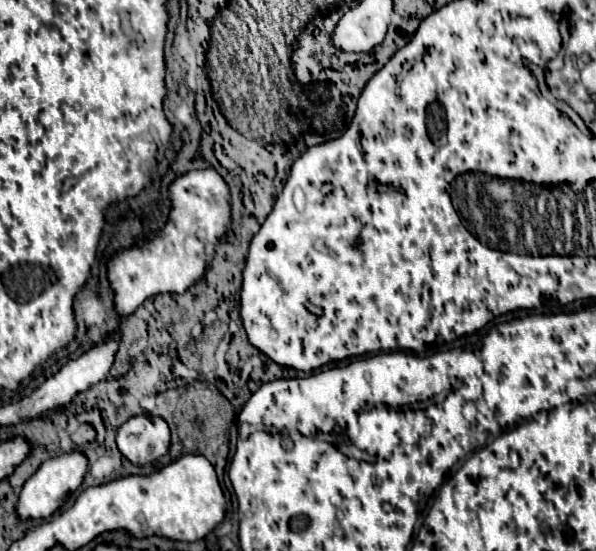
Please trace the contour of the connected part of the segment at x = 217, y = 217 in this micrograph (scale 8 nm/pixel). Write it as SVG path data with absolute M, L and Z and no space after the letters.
M211 167L187 171L177 177L169 187L169 201L171 211L159 235L127 251L117 251L107 263L107 281L113 291L113 309L119 319L131 317L149 295L169 291L183 293L201 279L211 259L205 253L205 245L209 241L217 243L229 227L229 187Z

